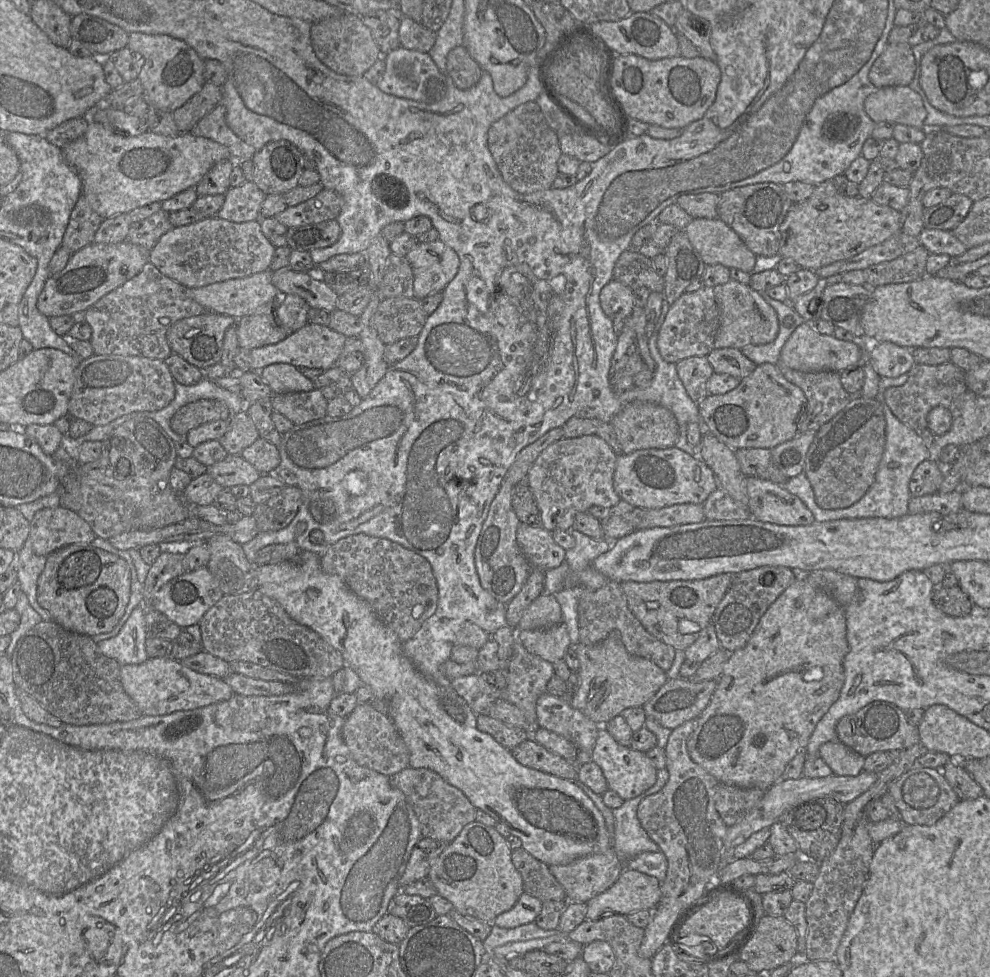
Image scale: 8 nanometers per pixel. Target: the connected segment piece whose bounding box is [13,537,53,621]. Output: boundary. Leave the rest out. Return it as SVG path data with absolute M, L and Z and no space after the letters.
M30 537L27 538L21 550L17 553L13 567L17 570L17 579L21 591L28 597L32 608L43 621L51 621L52 616L42 608L37 601L37 582L46 565L47 556L38 556L32 548Z

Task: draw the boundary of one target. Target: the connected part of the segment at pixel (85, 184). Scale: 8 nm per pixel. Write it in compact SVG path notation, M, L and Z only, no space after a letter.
M90 122L85 133L61 149L63 159L79 175L84 196L94 212L103 219L129 213L153 202L163 202L176 194L197 186L217 162L229 159L230 152L224 145L211 139L195 136L190 132L164 136L150 131L138 136L125 135L107 123Z

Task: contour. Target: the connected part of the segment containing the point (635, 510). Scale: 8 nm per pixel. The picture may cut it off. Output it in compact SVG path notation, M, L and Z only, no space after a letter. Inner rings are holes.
M621 500L609 509L607 516L600 520L605 539L617 540L637 530L646 509Z

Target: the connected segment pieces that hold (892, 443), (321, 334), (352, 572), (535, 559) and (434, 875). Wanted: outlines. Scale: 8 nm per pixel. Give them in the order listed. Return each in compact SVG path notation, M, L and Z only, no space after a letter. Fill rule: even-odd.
M908 373L897 378L880 377L876 399L882 405L886 420L885 449L873 484L858 502L844 509L822 509L817 505L812 486L804 473L800 473L784 482L783 487L805 504L813 514L816 522L877 517L894 519L908 513L908 505L912 498L909 487L911 477L919 464L930 459L930 452L923 439L910 426L902 423L893 414L884 398L884 393L888 388L902 386L907 382L908 378Z
M308 323L298 331L288 335L284 340L252 349L251 370L261 371L275 363L288 363L296 367L308 367L327 370L335 366L347 337L326 325Z
M356 534L341 539L321 557L322 570L338 576L358 597L365 600L377 617L390 627L402 643L412 639L438 606L439 590L430 563L421 555L386 538Z
M520 523L516 539L522 554L532 567L547 571L565 562L566 550L558 545L552 533L542 526Z
M474 820L438 856L427 877L437 889L437 894L449 900L457 912L469 918L493 923L498 915L510 910L524 892L522 876L512 862L512 851L507 839L494 827Z

